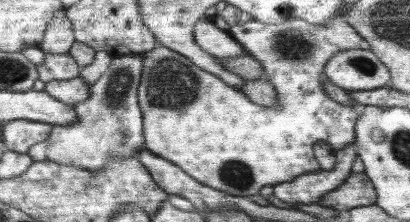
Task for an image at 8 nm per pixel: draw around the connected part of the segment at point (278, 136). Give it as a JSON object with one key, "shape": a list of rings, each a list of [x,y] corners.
{"shape":[[[342,17],[330,20],[326,24],[310,24],[301,18],[289,18],[280,24],[260,22],[259,20],[251,18],[248,22],[230,25],[228,32],[243,46],[243,49],[248,55],[252,55],[259,64],[263,66],[266,80],[270,81],[270,84],[275,88],[275,93],[278,97],[277,104],[270,107],[260,106],[258,103],[252,102],[242,90],[228,86],[221,78],[202,70],[183,54],[174,52],[174,50],[170,50],[162,45],[155,46],[152,50],[143,52],[142,74],[137,90],[139,105],[143,114],[144,148],[146,148],[146,150],[167,159],[168,162],[178,166],[183,172],[186,172],[188,176],[194,178],[194,180],[202,182],[204,186],[210,186],[210,188],[214,188],[215,190],[226,192],[226,194],[230,194],[230,196],[250,197],[260,194],[263,188],[268,186],[273,187],[284,182],[291,182],[300,175],[314,173],[314,170],[321,170],[313,154],[315,142],[326,142],[326,145],[335,151],[342,150],[342,148],[353,144],[355,139],[355,124],[359,113],[362,111],[356,110],[356,107],[364,106],[359,105],[352,108],[342,105],[328,97],[320,84],[320,78],[322,78],[322,74],[324,74],[325,64],[333,57],[333,54],[346,49],[369,50],[370,45],[368,41],[362,38],[362,35],[357,33],[353,26],[350,26]]]}

